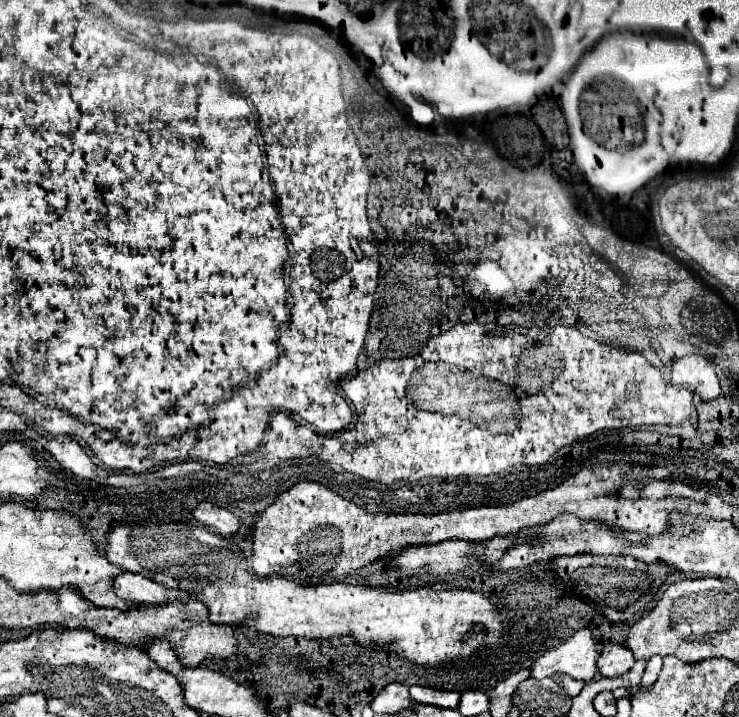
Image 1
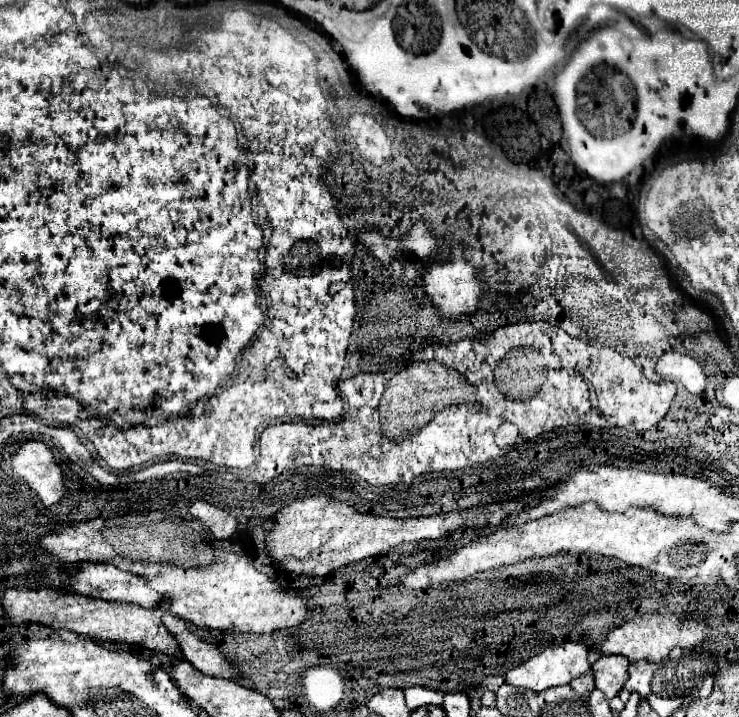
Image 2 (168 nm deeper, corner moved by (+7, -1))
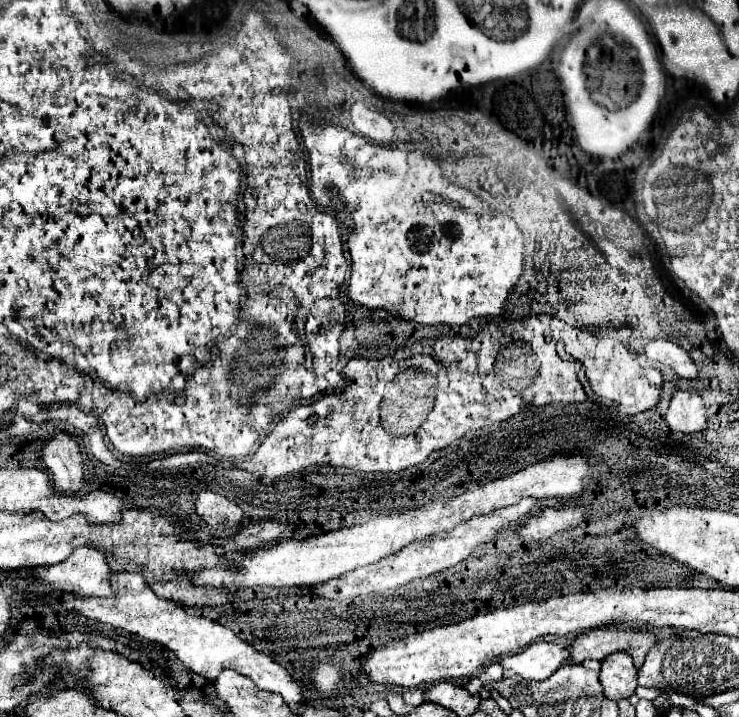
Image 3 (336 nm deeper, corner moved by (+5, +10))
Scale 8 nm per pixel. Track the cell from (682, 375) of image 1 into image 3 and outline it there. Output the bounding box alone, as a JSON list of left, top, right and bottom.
[645,339,697,379]

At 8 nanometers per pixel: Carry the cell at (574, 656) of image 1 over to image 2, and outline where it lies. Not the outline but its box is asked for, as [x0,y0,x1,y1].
[505,642,591,692]

